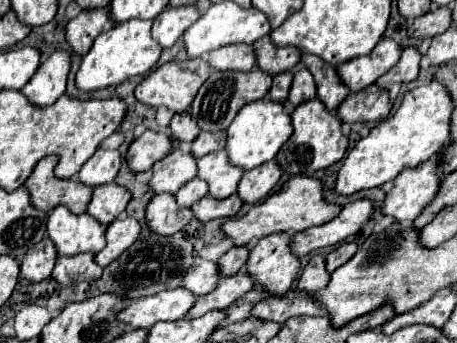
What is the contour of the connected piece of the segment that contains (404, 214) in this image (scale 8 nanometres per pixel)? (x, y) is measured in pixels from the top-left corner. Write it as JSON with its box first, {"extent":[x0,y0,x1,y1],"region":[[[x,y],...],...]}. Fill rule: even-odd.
{"extent":[382,160,440,222],"region":[[[428,160],[416,168],[402,170],[394,180],[394,188],[386,194],[382,212],[394,216],[398,222],[416,220],[416,216],[420,216],[420,210],[432,202],[436,186],[440,186],[436,160]]]}

